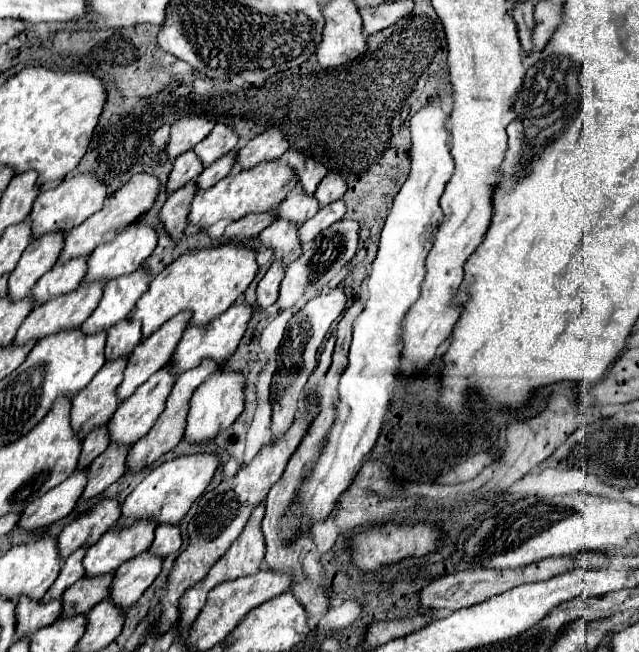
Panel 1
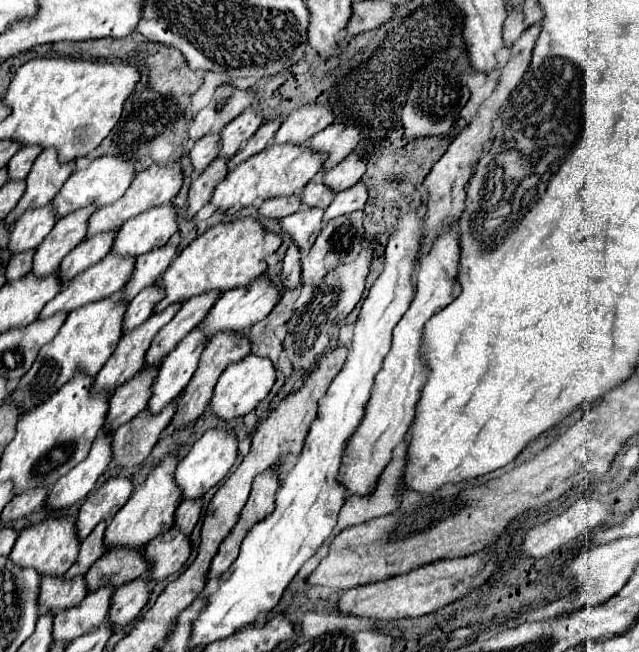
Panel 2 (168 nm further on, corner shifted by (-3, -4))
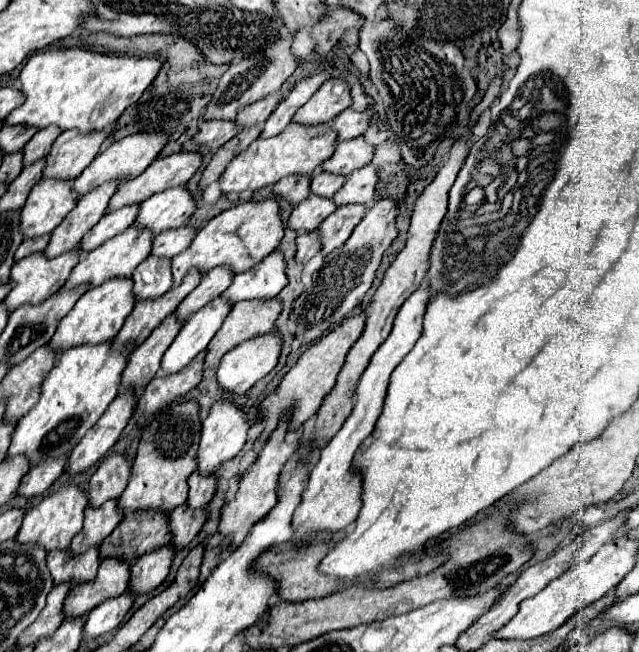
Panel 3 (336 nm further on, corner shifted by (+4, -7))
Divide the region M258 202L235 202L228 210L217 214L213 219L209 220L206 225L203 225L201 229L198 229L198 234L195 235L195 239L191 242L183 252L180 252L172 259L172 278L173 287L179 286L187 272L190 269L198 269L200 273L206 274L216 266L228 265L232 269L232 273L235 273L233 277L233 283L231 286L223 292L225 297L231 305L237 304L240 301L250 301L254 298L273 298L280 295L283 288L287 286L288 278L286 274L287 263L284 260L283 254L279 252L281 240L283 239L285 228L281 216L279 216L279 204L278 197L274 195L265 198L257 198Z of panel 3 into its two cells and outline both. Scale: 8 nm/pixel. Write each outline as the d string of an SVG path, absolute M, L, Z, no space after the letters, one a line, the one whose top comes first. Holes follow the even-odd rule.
M272 195L264 200L260 197L257 199L258 202L235 202L198 229L191 245L172 259L173 287L179 286L187 272L194 268L206 274L216 266L228 265L232 273L246 272L280 247L285 228L279 216L278 197Z
M276 249L258 262L254 268L235 274L233 283L222 296L231 305L235 305L240 301L273 298L280 295L288 283L286 266L283 254Z

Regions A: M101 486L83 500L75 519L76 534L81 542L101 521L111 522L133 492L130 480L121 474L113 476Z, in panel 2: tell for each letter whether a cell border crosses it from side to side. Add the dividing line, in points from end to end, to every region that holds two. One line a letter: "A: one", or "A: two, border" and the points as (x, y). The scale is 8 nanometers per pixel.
A: one

